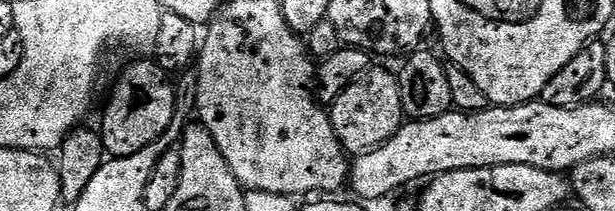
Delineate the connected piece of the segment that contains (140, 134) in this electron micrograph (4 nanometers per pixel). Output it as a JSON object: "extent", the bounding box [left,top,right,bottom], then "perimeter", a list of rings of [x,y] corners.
{"extent":[98,58,176,158],"perimeter":[[[152,58],[130,65],[121,74],[104,108],[104,121],[98,125],[105,153],[112,158],[138,154],[138,150],[153,144],[168,129],[175,113],[176,89],[169,73]]]}

